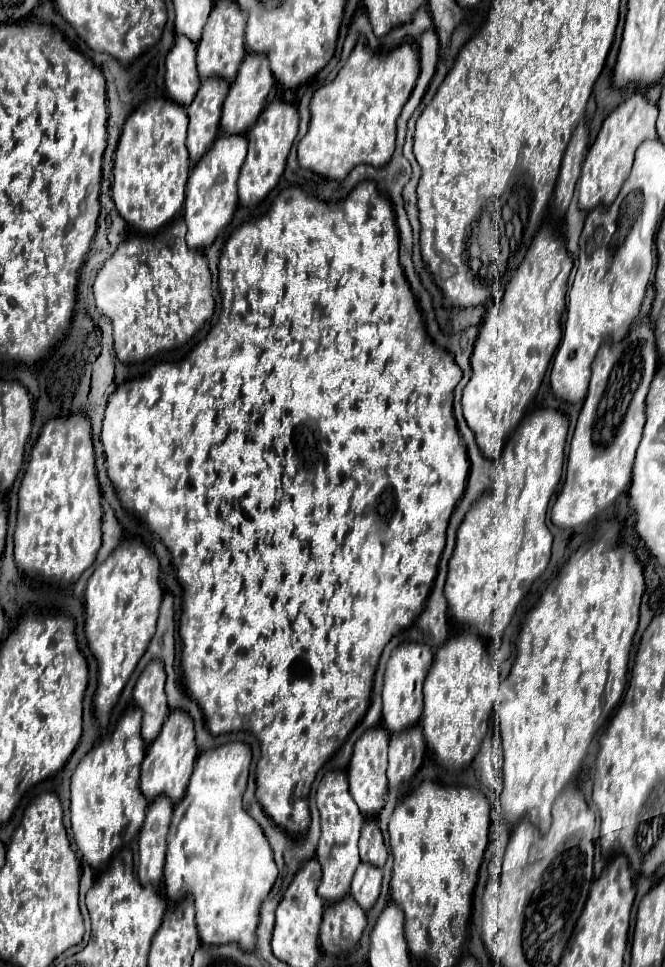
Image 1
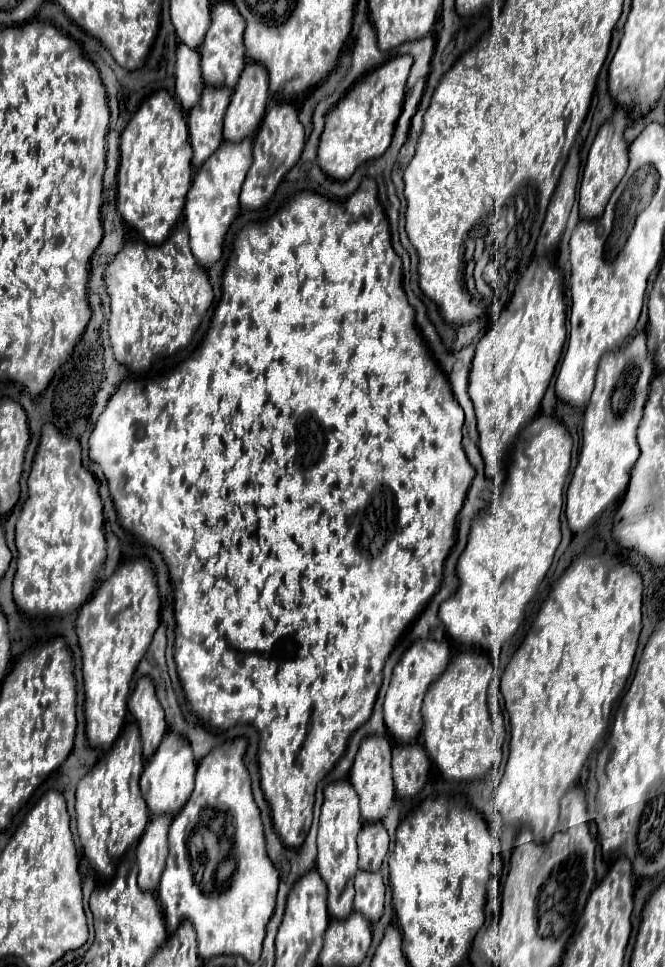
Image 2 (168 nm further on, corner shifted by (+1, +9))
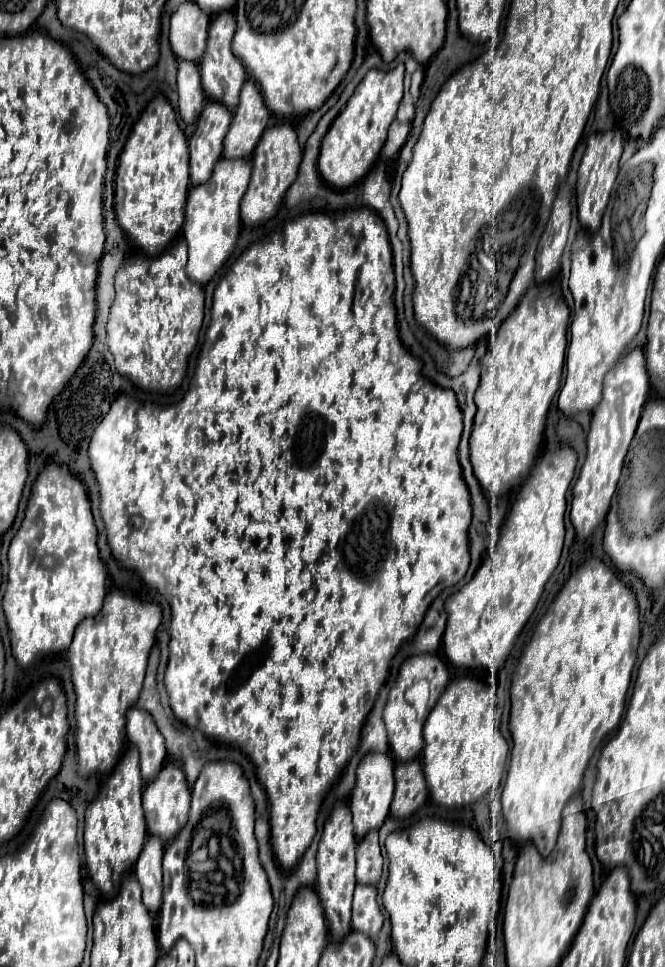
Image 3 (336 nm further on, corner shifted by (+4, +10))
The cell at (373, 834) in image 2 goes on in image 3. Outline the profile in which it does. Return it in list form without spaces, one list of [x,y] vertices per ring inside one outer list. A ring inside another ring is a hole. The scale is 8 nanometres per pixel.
[[[378,831],[368,833],[358,841],[356,849],[356,881],[362,885],[374,885],[382,875],[382,853],[378,845]]]

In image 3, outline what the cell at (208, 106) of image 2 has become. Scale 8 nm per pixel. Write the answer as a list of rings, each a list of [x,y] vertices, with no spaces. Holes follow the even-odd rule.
[[[208,101],[190,139],[190,181],[202,185],[212,177],[216,161],[222,157],[222,141],[230,127],[232,113],[216,103]]]

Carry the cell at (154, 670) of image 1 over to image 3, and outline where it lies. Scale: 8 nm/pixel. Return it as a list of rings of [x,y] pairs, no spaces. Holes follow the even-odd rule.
[[[132,707],[126,717],[126,735],[128,735],[128,741],[140,753],[142,779],[146,783],[152,781],[166,763],[164,737],[160,735],[154,719],[146,711]]]

